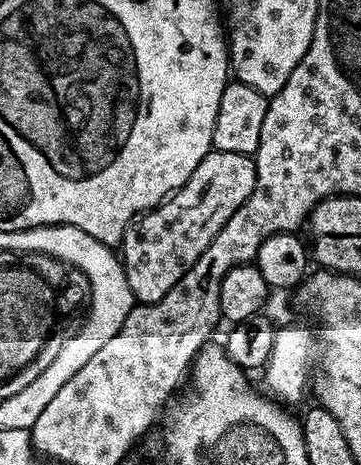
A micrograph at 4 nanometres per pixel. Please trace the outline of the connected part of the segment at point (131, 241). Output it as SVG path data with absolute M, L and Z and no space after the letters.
M212 149L193 168L193 176L180 190L159 203L154 210L140 214L123 233L121 261L136 303L156 302L197 264L197 256L225 228L229 216L245 204L255 187L255 160L250 154Z

